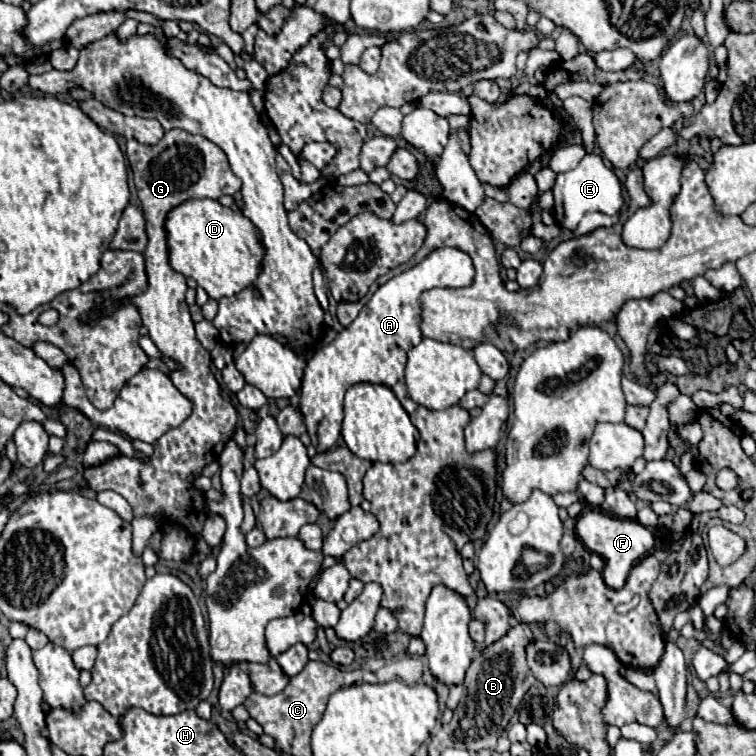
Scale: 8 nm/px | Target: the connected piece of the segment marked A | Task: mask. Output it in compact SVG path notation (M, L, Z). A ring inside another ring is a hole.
M448 246L436 248L420 264L382 284L348 328L344 328L328 346L314 350L300 386L300 408L306 404L312 406L310 412L324 412L324 418L316 428L318 452L326 452L340 437L342 400L352 384L372 382L394 386L404 378L406 354L424 338L420 332L420 294L432 288L464 288L472 284L474 276L472 258L464 250Z

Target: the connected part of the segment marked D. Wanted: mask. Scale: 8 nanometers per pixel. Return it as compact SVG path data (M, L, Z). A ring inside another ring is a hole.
M210 198L188 200L168 214L166 232L172 268L186 278L194 278L210 298L234 296L246 286L260 296L256 276L264 260L264 244L260 244L260 230L240 210L226 208Z

